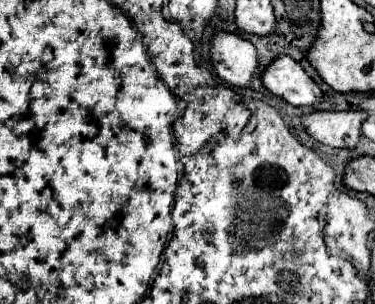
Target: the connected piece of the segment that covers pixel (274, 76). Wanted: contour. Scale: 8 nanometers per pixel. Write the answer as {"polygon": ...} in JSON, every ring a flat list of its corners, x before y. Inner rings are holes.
{"polygon":[[289,55,273,59,273,63,269,63,261,73,261,81,273,95,299,107,313,105,323,95,317,83]]}

